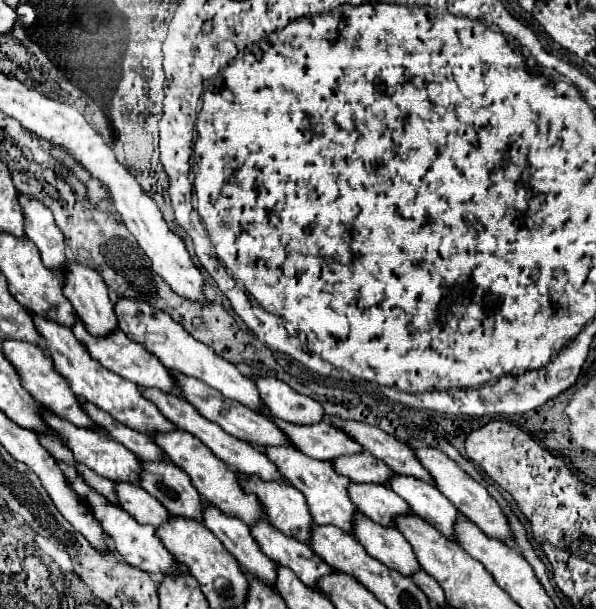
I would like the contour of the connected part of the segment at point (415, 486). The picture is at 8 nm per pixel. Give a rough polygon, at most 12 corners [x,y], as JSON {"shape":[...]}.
{"shape":[[393,474],[389,488],[453,540],[457,508],[435,486]]}

